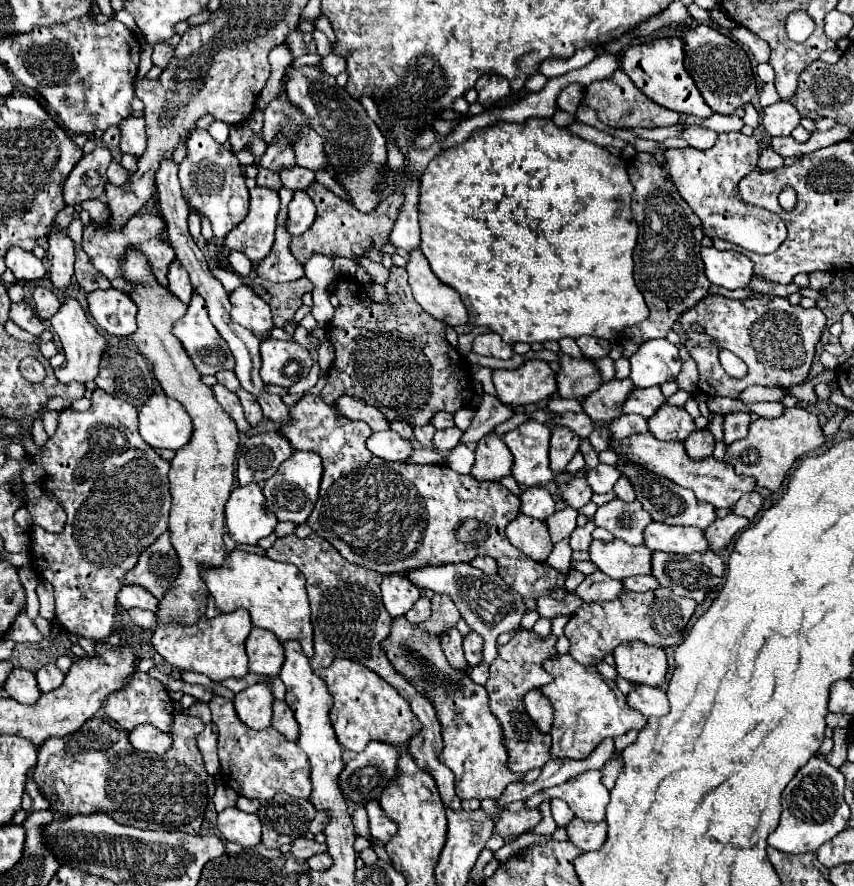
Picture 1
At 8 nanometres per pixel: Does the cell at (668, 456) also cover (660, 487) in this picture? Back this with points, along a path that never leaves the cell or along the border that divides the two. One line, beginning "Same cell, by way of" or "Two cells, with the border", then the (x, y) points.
Two cells, with the border (627, 461), (643, 466), (645, 469), (675, 482), (682, 488), (692, 490), (698, 500)

